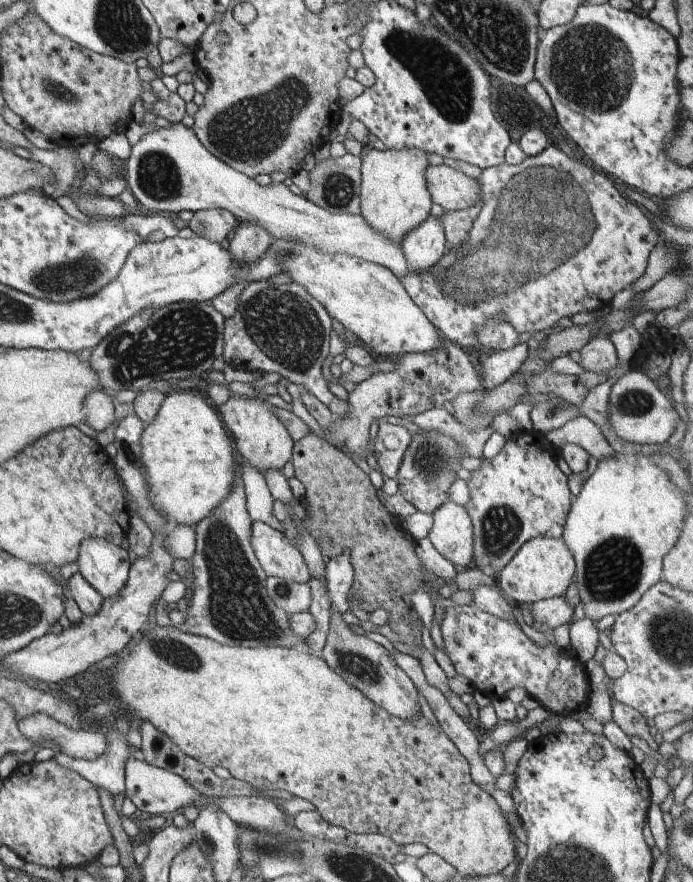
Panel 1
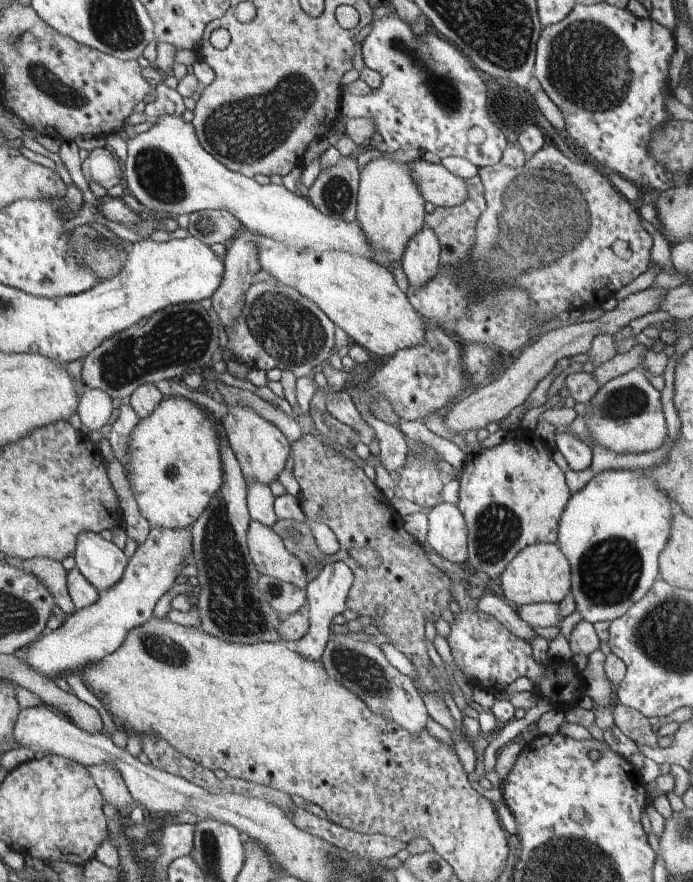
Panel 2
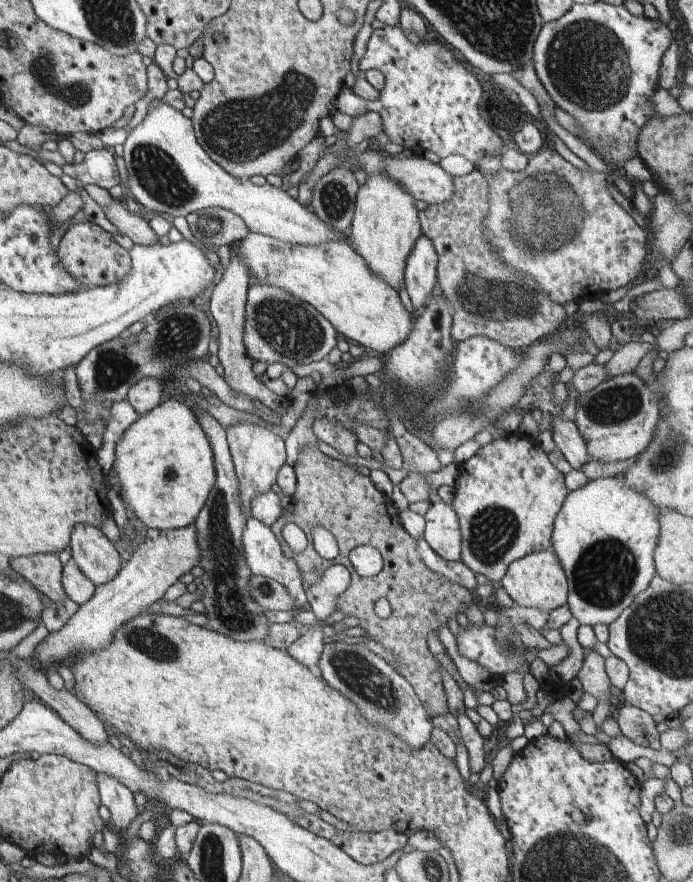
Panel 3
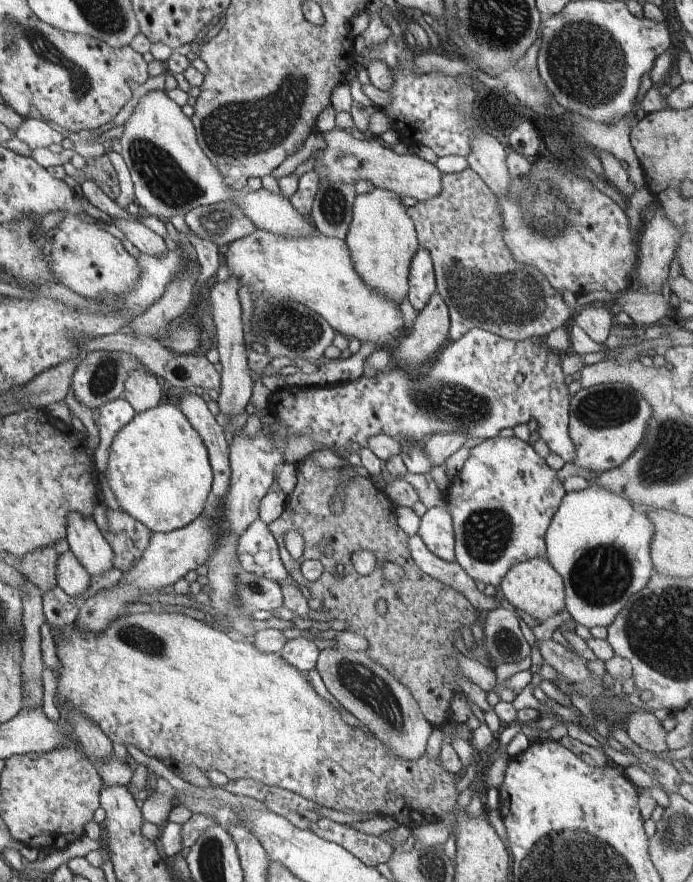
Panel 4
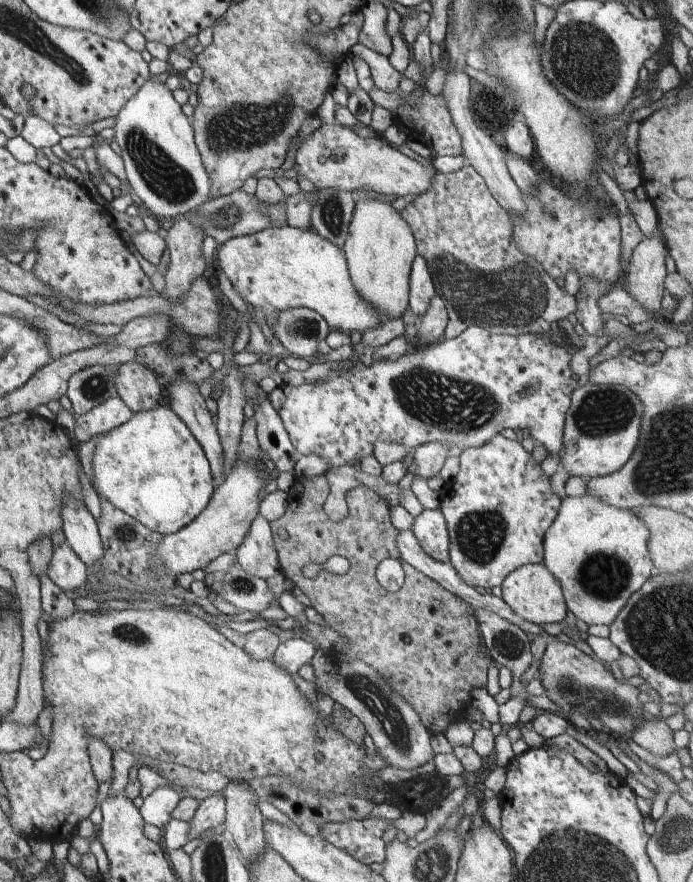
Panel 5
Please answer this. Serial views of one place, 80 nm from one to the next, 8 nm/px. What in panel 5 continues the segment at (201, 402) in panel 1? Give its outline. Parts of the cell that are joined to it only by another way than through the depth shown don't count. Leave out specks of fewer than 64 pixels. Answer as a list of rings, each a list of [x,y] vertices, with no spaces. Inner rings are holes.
[[[162,402],[154,409],[133,413],[124,424],[114,427],[104,435],[97,435],[92,456],[93,488],[100,499],[108,500],[146,528],[167,535],[178,532],[190,524],[210,502],[216,489],[209,460],[186,423]]]

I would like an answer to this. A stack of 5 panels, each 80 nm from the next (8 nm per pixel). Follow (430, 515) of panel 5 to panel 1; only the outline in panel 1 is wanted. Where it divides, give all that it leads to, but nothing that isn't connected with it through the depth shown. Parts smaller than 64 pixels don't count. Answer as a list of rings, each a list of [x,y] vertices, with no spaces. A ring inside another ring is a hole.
[[[447,500],[432,514],[430,542],[452,564],[473,566],[473,524],[464,506]]]

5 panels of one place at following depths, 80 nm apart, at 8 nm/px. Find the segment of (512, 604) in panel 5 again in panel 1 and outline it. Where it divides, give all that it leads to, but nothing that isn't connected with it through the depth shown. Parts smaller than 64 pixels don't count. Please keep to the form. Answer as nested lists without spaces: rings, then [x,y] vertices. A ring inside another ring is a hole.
[[[539,536],[525,542],[512,560],[500,571],[499,588],[513,598],[517,605],[564,597],[568,586],[575,578],[576,563],[562,538]]]

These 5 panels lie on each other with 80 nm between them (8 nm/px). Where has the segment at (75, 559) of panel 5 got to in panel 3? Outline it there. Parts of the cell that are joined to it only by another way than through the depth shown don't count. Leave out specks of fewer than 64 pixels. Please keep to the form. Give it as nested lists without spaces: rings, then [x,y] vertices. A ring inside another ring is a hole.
[[[73,557],[63,564],[61,579],[65,594],[79,606],[95,593],[96,585],[80,570]]]

